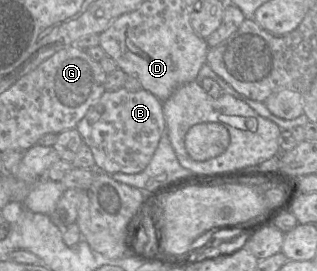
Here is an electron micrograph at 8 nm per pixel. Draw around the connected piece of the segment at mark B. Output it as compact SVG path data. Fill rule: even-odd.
M122 87L103 93L75 128L92 151L98 171L109 175L137 174L147 167L165 132L162 104L158 98L143 88L131 92Z

